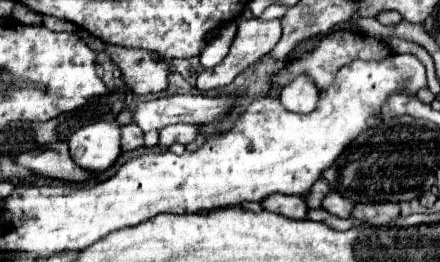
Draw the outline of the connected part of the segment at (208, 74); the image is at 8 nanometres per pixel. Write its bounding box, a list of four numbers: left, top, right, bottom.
[196,17,282,91]

